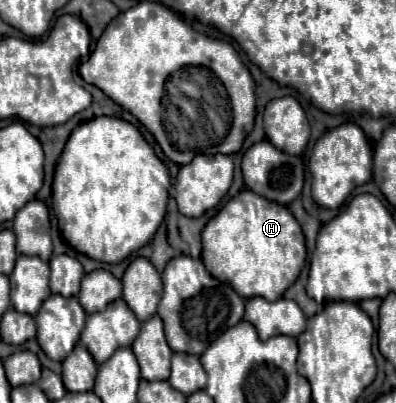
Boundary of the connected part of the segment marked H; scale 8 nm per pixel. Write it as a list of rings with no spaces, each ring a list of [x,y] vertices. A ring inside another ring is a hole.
[[[241,190],[231,198],[203,228],[201,260],[211,276],[219,282],[231,284],[241,298],[263,296],[265,300],[277,300],[297,280],[305,258],[305,238],[295,216],[281,204]]]

